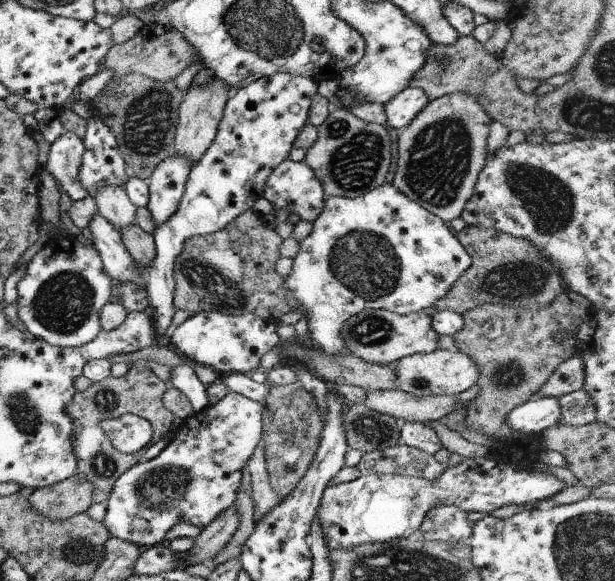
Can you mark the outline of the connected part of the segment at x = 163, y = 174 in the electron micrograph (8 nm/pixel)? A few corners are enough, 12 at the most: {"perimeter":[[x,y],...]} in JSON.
{"perimeter":[[176,152],[146,179],[145,207],[154,228],[182,196],[193,164]]}

